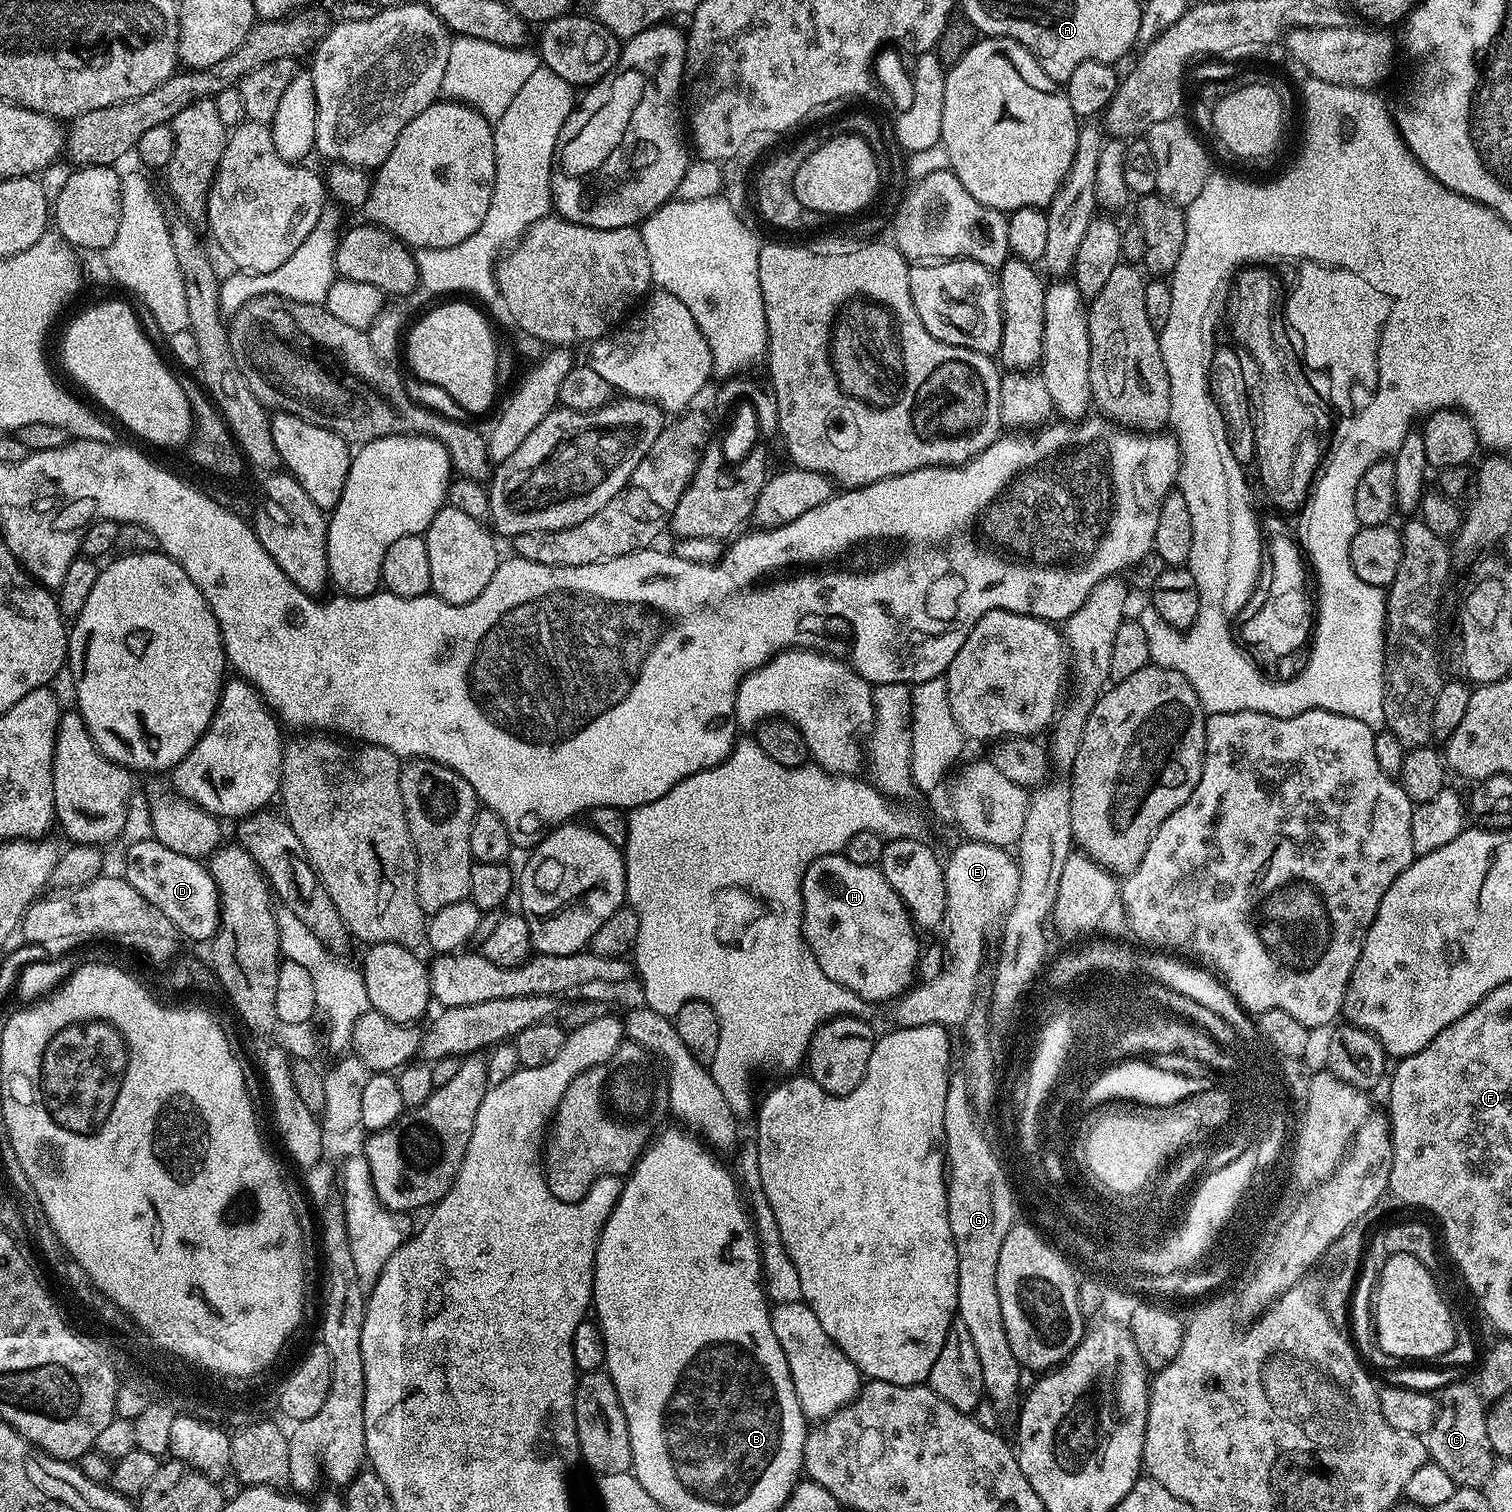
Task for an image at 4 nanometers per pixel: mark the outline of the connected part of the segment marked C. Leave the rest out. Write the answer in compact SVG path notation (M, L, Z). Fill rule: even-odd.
M1448 1384L1438 1392L1438 1407L1434 1426L1426 1434L1431 1463L1442 1466L1457 1488L1483 1489L1490 1478L1494 1453L1490 1434L1486 1430L1486 1401L1475 1387L1468 1384Z

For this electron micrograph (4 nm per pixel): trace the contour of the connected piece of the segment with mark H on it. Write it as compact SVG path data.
M843 854L823 856L815 860L806 870L800 893L804 903L804 941L812 947L812 953L816 955L818 966L822 966L822 974L826 974L826 978L838 982L838 986L846 986L846 990L854 990L854 994L858 994L869 1002L875 1002L875 1000L895 1001L913 987L914 981L917 979L917 977L915 978L916 963L920 960L920 940L916 937L918 929L912 923L912 913L908 911L908 907L902 902L902 898L894 890L894 886L890 886L890 882L885 878L879 867L858 866L858 862L850 862Z

